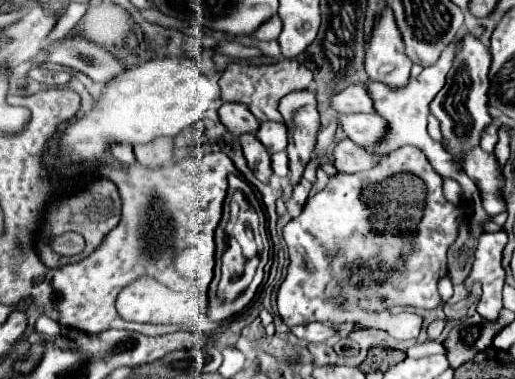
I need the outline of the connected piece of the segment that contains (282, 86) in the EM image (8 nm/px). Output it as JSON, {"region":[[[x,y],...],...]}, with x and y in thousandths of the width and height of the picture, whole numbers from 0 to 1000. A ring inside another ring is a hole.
{"region":[[[548,156],[540,166],[524,172],[478,172],[478,166],[450,166],[427,203],[427,235],[431,235],[431,266],[435,272],[474,272],[489,303],[501,319],[544,319],[551,325],[551,309],[540,293],[544,256],[586,240],[606,230],[606,187],[579,166],[575,156]]]}

